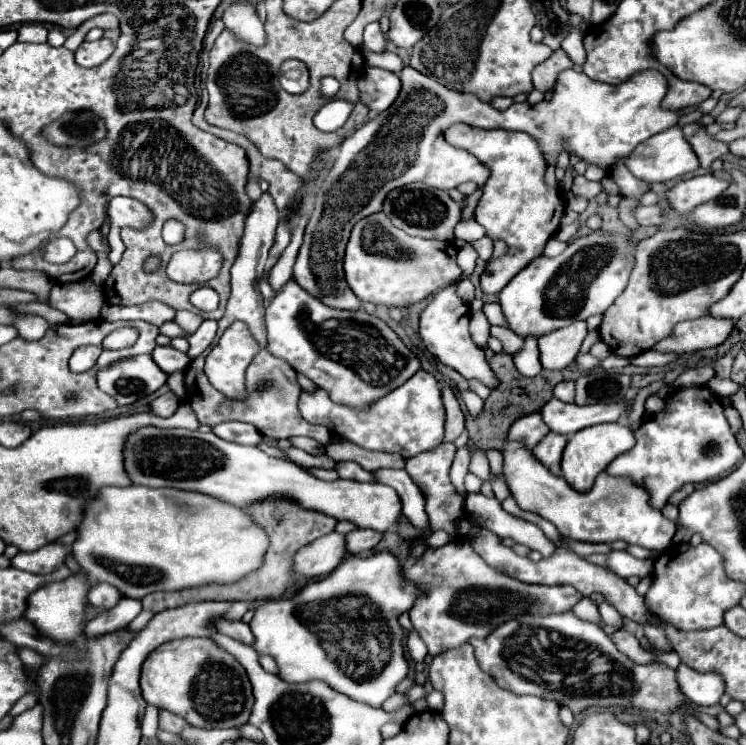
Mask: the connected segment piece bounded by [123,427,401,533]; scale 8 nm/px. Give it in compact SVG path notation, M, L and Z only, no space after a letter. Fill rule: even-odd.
M139 427L125 439L123 449L125 471L131 485L173 487L181 491L197 491L225 503L247 507L267 495L287 495L301 507L321 511L337 521L353 521L357 527L385 533L401 517L401 499L395 489L381 483L357 483L339 479L333 483L321 481L299 465L269 457L259 447L229 443L213 433L187 429Z

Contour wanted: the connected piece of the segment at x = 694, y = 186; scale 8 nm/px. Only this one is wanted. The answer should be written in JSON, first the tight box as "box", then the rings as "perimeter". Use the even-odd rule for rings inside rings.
{"box":[667,173,729,213],"perimeter":[[[707,173],[707,175],[679,181],[677,185],[673,185],[673,189],[667,191],[667,199],[675,211],[689,213],[695,207],[711,199],[717,199],[727,187],[729,187],[729,181],[719,179],[713,173]]]}

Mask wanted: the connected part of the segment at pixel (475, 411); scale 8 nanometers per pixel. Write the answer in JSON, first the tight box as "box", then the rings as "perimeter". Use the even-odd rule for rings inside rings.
{"box":[461,391,483,417],"perimeter":[[[461,391],[461,397],[463,397],[465,405],[467,405],[467,411],[469,411],[473,417],[479,417],[479,415],[481,415],[479,411],[483,411],[483,401],[481,401],[473,391]]]}

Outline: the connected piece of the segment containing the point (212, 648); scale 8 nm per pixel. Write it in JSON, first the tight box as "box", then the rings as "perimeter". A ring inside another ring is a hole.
{"box":[139,637,253,727],"perimeter":[[[185,637],[159,645],[145,659],[139,681],[143,699],[149,705],[171,711],[195,727],[239,727],[247,723],[253,709],[253,693],[245,669],[209,637]]]}

